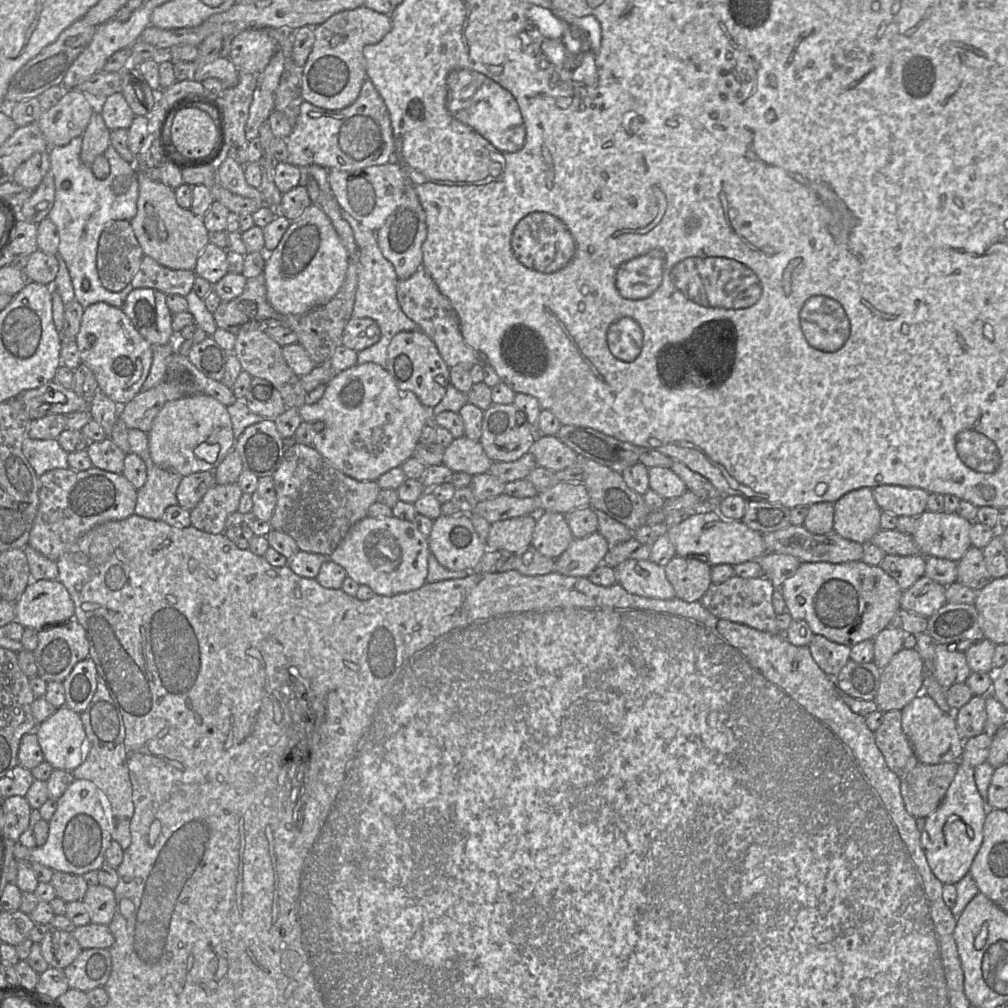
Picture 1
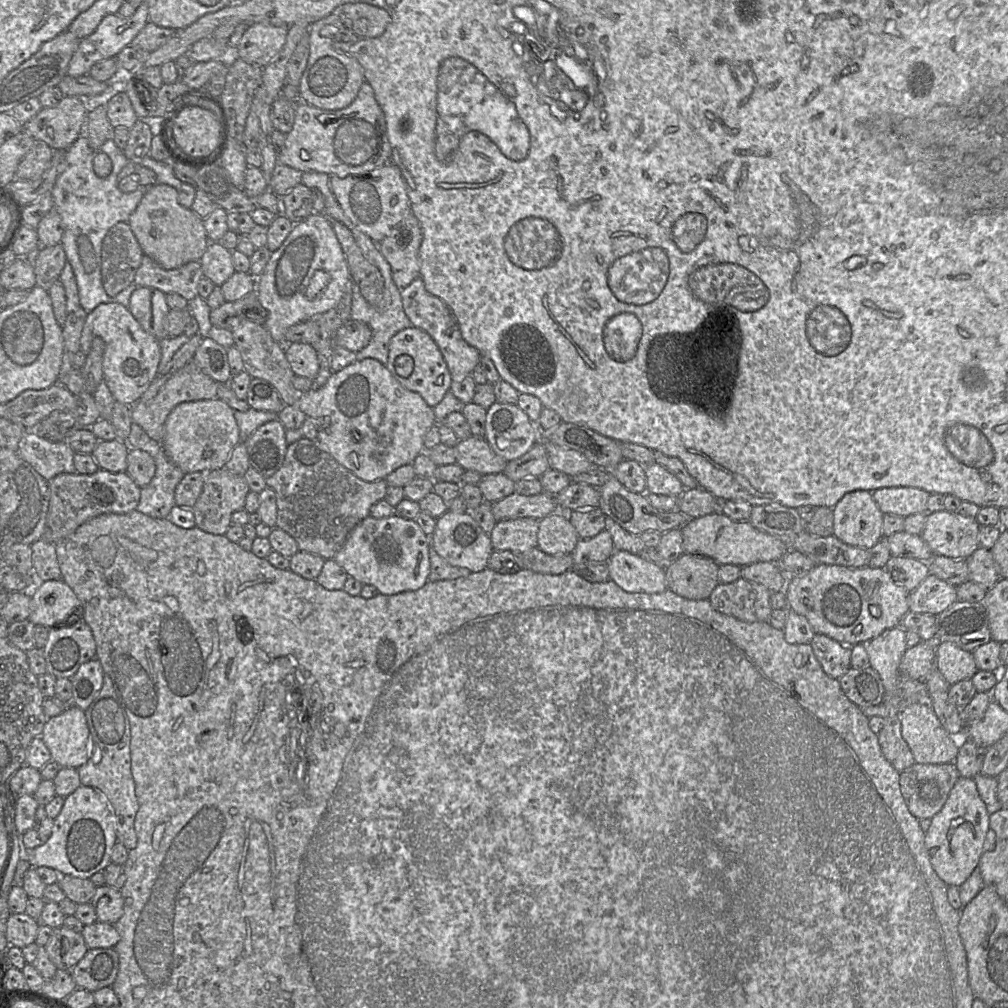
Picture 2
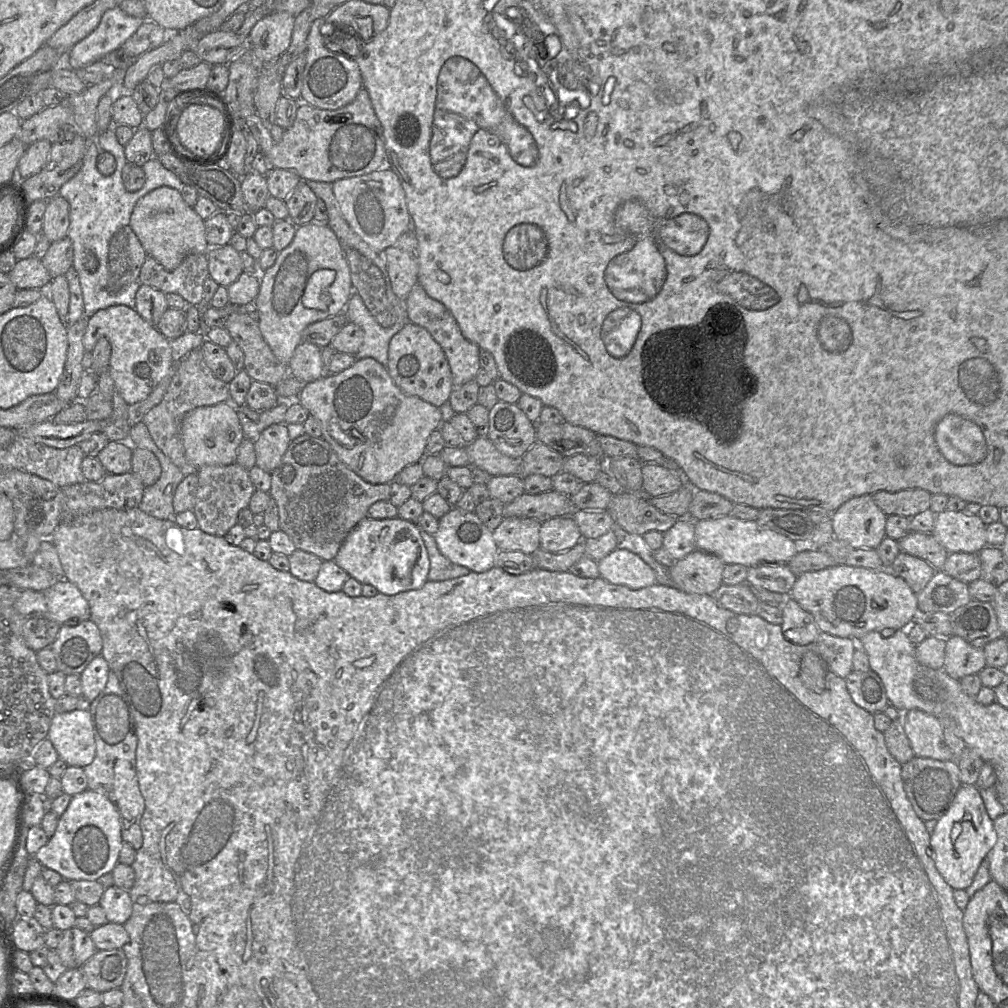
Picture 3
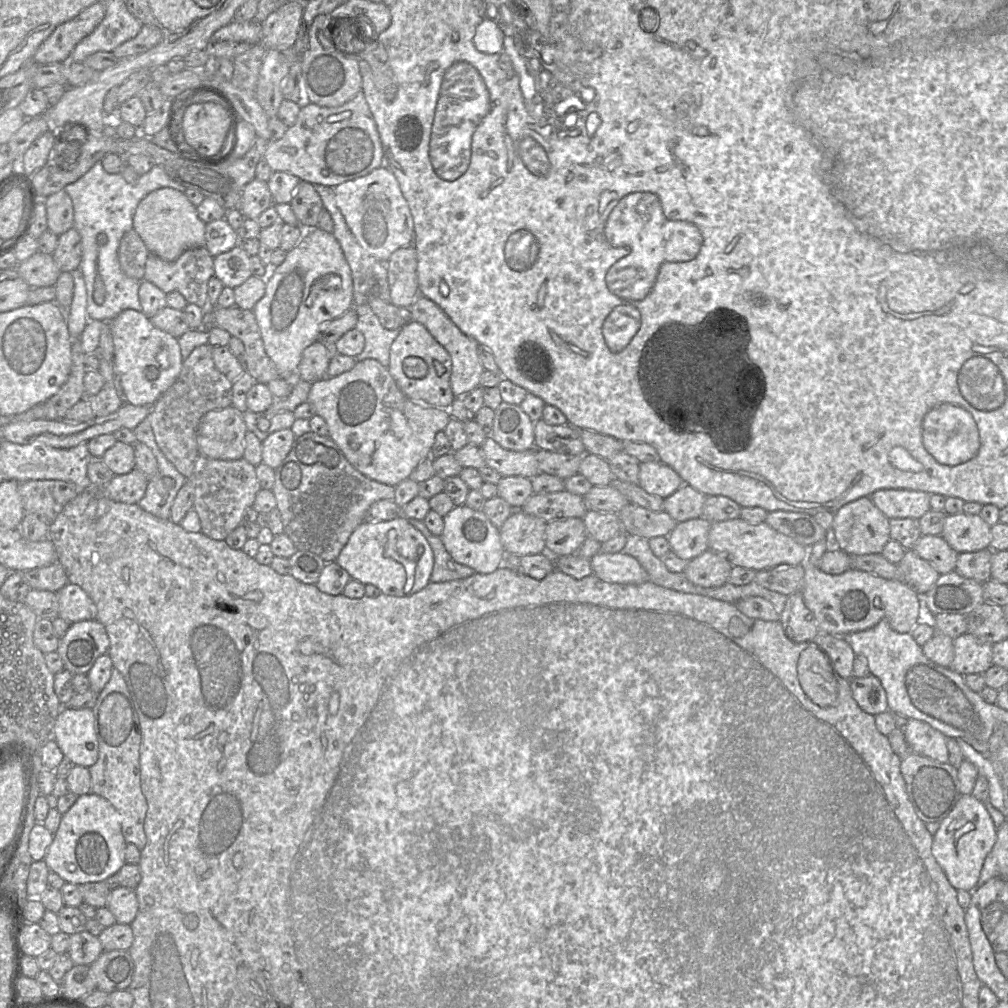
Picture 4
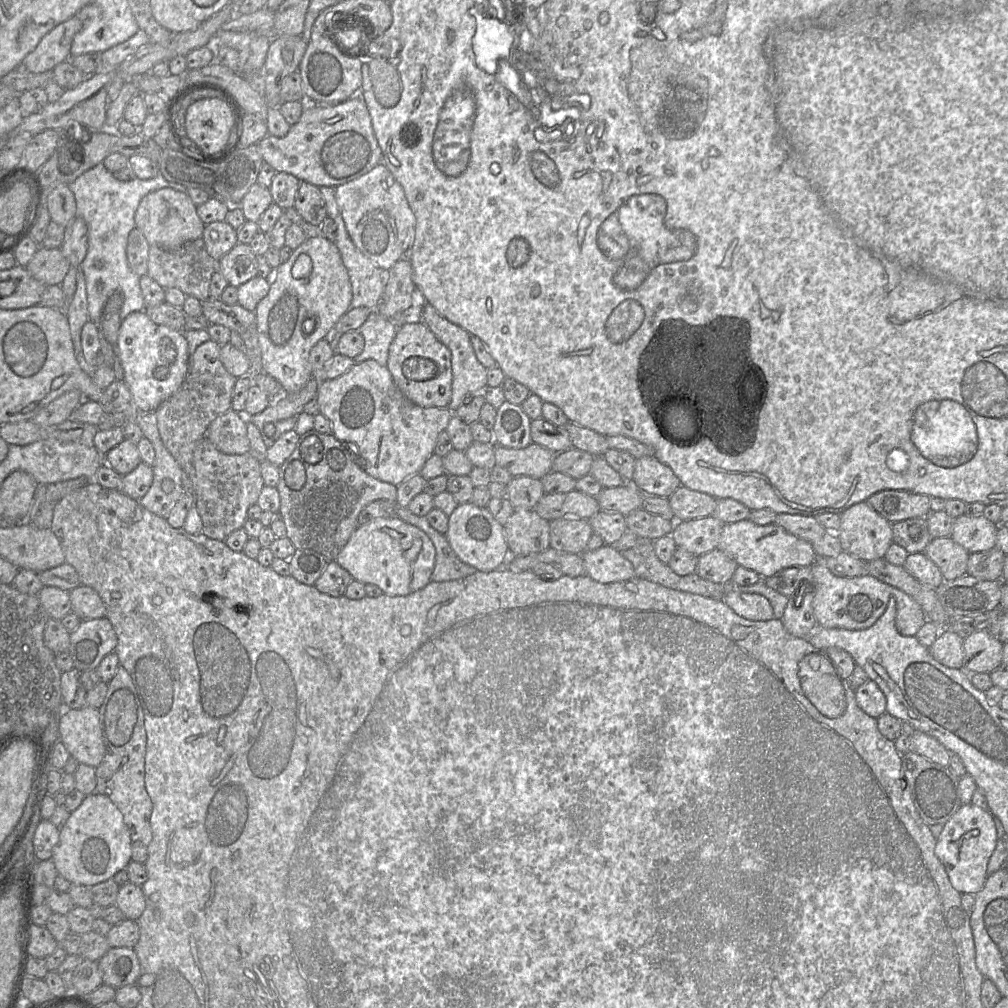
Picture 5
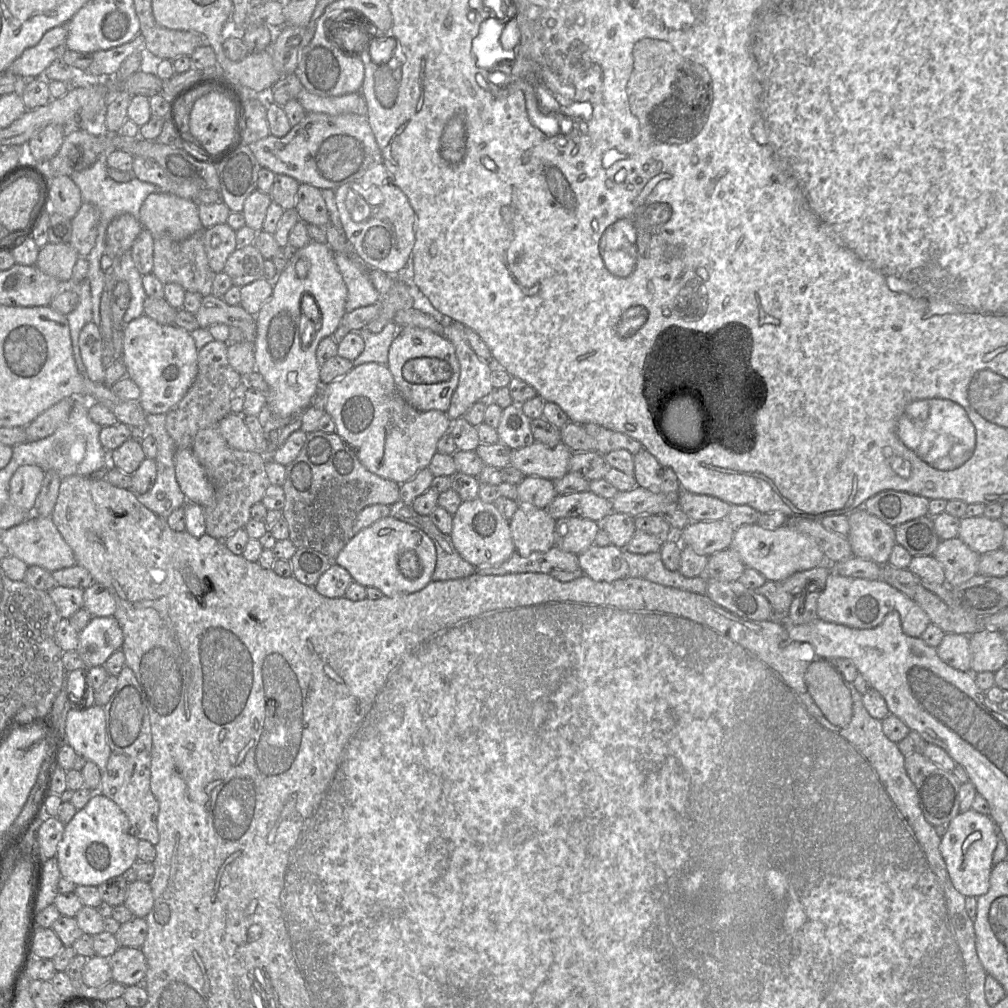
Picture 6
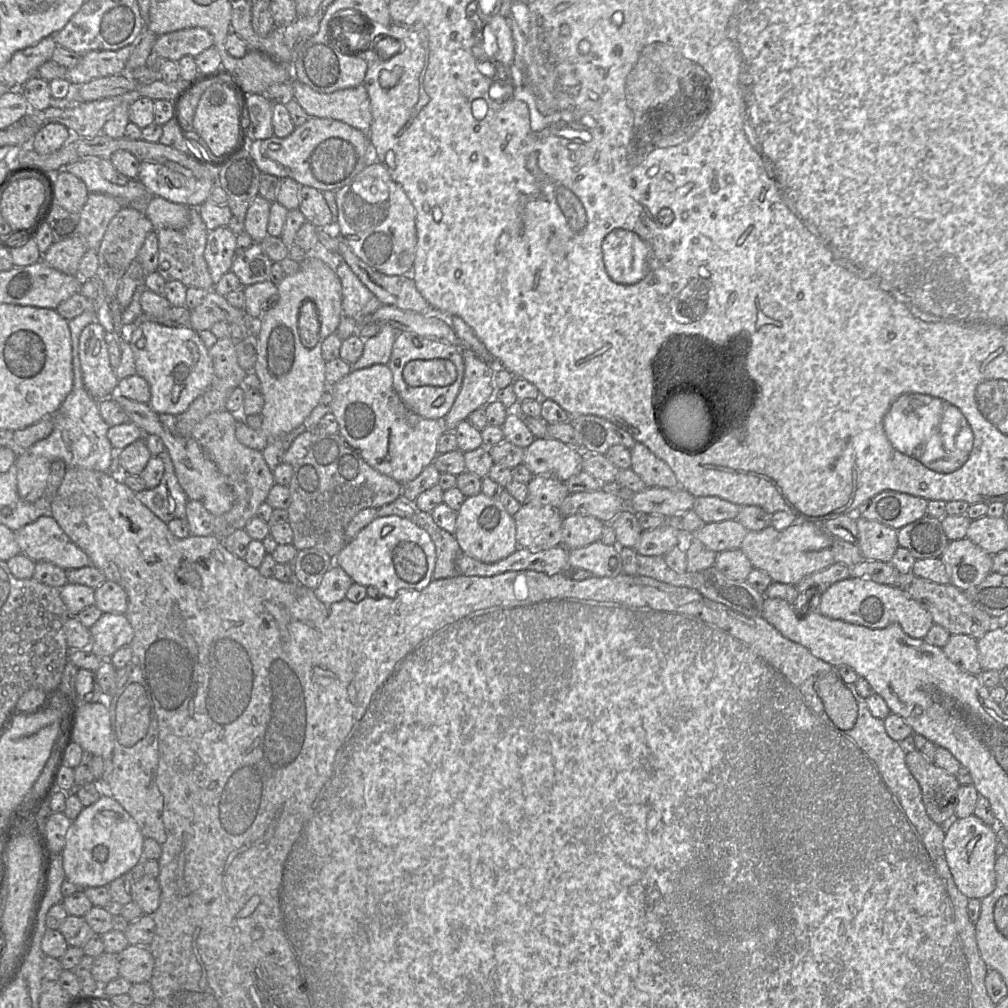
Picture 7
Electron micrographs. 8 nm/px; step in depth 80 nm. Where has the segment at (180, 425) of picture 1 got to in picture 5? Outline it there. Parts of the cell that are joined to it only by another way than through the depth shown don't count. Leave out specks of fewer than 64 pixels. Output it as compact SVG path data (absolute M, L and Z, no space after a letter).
M232 409L211 422L205 437L225 454L240 455L250 450L246 416Z

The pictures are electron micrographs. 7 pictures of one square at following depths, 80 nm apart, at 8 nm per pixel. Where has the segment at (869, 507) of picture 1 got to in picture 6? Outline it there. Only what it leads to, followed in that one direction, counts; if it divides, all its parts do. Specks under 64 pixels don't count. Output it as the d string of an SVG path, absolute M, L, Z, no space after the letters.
M863 508L851 512L848 520L850 530L847 539L853 556L879 565L888 563L896 544L894 528Z

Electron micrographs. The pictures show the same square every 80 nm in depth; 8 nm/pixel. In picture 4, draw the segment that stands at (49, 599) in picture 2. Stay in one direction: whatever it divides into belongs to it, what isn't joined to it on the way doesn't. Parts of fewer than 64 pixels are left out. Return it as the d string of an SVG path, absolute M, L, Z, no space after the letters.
M68 583L56 592L58 617L69 623L97 619L97 607L78 585Z

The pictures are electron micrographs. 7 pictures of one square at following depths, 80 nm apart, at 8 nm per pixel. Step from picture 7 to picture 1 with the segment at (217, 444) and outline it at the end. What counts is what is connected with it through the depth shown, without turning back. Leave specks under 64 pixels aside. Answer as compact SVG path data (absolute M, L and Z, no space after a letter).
M237 483L214 484L190 511L191 525L212 534L224 533L226 519L237 512L242 495Z

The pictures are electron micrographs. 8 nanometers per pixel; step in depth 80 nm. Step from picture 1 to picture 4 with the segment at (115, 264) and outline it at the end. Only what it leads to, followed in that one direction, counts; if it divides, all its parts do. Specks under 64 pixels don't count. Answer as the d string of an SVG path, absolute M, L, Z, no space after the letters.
M131 229L121 238L118 246L118 261L121 270L129 277L144 280L145 265L150 252L138 233Z

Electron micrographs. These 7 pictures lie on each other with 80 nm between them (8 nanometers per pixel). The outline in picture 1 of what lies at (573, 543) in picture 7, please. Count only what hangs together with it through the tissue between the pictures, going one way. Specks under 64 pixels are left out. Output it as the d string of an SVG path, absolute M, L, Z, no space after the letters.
M540 511L536 515L532 546L541 554L556 559L568 548L573 538L564 514Z

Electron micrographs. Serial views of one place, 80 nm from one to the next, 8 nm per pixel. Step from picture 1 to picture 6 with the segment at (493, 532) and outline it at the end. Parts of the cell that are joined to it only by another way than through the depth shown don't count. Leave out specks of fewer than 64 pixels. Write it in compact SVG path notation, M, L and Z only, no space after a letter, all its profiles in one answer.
M518 503L518 509L509 520L515 551L529 555L551 549L555 546L555 523L546 509Z

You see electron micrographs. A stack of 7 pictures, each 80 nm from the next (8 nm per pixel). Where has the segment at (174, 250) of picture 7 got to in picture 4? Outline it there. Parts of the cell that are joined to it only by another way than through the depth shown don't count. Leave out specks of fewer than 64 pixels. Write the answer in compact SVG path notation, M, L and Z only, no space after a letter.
M205 246L188 249L175 261L165 261L154 254L149 254L144 280L153 283L163 292L179 292L188 303L196 304L204 309L212 309L209 305L208 281L214 274L214 257Z

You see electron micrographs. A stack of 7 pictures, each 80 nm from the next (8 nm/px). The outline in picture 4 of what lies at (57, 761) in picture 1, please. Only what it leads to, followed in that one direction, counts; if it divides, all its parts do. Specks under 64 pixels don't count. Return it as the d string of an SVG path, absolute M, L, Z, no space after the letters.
M63 707L56 718L52 739L74 765L89 768L98 760L99 743L92 709Z

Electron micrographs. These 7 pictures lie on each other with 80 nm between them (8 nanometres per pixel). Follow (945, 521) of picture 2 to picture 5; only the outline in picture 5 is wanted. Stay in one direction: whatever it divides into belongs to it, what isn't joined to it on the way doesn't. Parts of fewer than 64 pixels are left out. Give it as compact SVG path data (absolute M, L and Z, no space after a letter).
M961 515L954 519L951 538L969 554L996 548L998 525L984 515Z

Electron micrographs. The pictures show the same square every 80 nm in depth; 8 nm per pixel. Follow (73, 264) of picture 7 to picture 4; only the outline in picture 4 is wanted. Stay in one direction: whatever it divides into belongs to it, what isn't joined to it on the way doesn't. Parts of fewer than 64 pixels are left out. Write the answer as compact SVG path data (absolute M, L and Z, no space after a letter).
M39 251L18 263L16 270L30 288L55 286L61 273L52 255Z

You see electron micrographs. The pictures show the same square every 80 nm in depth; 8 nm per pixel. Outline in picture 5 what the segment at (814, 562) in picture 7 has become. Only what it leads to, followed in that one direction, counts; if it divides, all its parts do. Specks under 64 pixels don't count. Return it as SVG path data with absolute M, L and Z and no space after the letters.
M748 519L725 523L717 549L732 557L739 566L755 571L761 578L771 577L790 567L808 567L816 560L816 553L807 541L775 524L758 525Z

